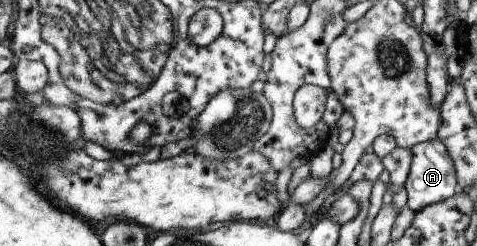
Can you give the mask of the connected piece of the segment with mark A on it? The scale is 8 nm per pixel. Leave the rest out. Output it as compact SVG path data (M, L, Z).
M437 138L414 145L410 148L410 155L412 155L412 161L403 185L407 195L405 205L410 211L416 213L426 205L450 200L451 196L459 190L454 174L454 163Z

